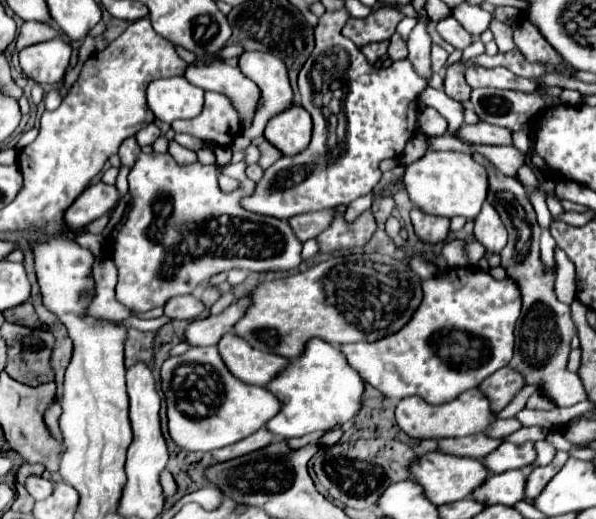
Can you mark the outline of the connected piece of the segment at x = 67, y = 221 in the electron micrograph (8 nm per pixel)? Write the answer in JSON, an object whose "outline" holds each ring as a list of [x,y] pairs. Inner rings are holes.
{"outline":[[[94,183],[82,191],[82,195],[66,209],[64,213],[64,227],[70,231],[76,231],[80,227],[86,227],[94,219],[106,215],[118,201],[118,191],[114,185]]]}

